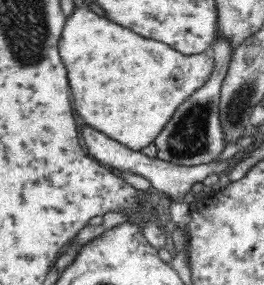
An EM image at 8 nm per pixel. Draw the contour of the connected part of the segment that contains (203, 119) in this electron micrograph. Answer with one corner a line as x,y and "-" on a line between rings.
218,40
210,47
214,61
212,73
208,81
197,88
196,91
185,102
182,102
174,112
171,120
164,126
164,129
155,139
158,151
157,158
173,165
192,166
208,164
218,160
221,152
227,147
222,138
222,126
219,120
219,101
221,85
226,77
230,63
230,42

